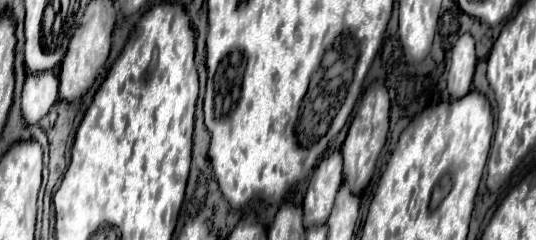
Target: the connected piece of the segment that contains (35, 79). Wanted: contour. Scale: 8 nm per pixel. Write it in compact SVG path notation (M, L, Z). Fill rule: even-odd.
M54 72L30 74L22 90L22 118L26 124L38 124L58 100L58 76Z

